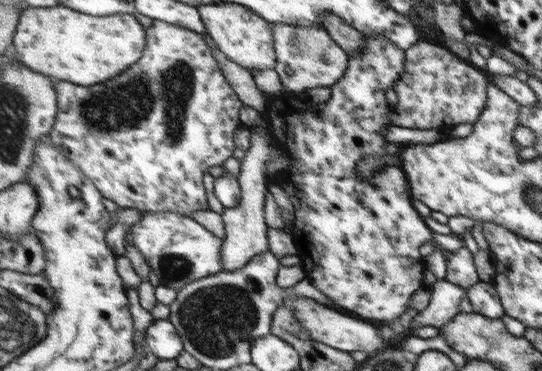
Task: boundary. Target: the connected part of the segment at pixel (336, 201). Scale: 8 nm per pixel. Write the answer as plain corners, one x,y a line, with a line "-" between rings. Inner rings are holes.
370,34
365,35
366,47
364,51
358,55
352,55
352,59
349,59
349,69
346,71
345,77
342,77
331,90
332,93
327,101
322,103
316,103
311,101
306,94
290,94
281,92
274,97
270,102
269,108
266,110
266,119
272,127
272,133
274,137
286,145
286,153
293,157
293,168
281,172
276,181
281,185
281,189
284,191
293,207
295,208
295,229
294,229
294,240
298,244
298,256
301,259
301,264
307,273
309,281
318,289
321,293
326,295
331,301
339,305
340,310
350,315
360,317
364,320
374,320
378,322
385,322
386,324
391,323
394,319
399,319
402,313
406,313
406,307
412,299
412,295
416,293
416,289
420,289
424,285
424,271
427,270
426,263
424,263
424,257
420,255
420,247
426,243
426,241
433,241
435,231
432,231
431,227
428,227
427,221
420,216
420,213
414,209
414,203
412,203
410,183
408,183
408,177
404,173
403,168
399,166
388,166
384,164
370,179
362,181
358,179
358,162
362,161
365,157
384,157
388,151
386,151
386,145
389,141
385,138
383,131
387,131
393,120
390,119
390,103
386,99
386,91
388,89
394,89
402,74
404,74
404,60
406,60
406,53
402,51
400,47
396,47
396,44
385,38
382,34

